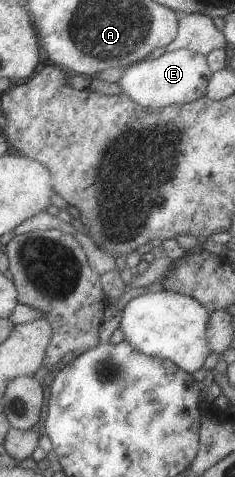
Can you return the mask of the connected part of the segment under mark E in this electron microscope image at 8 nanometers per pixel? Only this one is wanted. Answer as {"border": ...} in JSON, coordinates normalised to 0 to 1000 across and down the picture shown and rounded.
{"border":[[[745,103],[706,107],[655,126],[617,122],[532,140],[494,174],[515,197],[545,201],[574,218],[609,226],[668,226],[732,218],[774,220],[864,203],[898,155],[868,115],[830,113],[796,103]]]}

